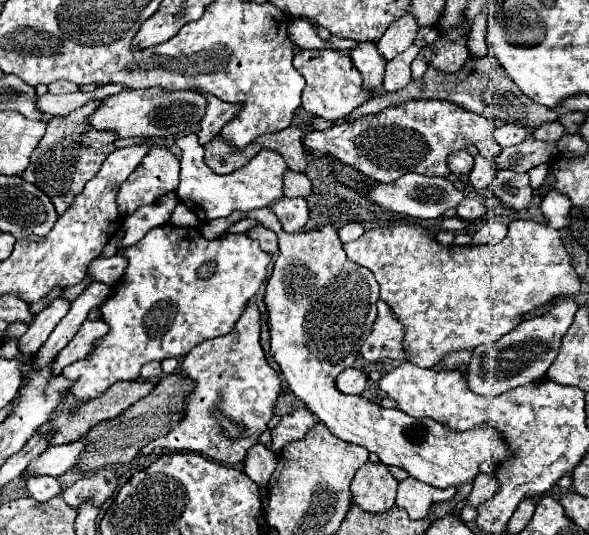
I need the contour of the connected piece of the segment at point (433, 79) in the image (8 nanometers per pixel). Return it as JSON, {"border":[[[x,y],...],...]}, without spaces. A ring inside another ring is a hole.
{"border":[[[487,52],[483,58],[467,58],[467,64],[459,70],[453,72],[451,76],[447,76],[447,72],[439,72],[437,68],[427,68],[427,72],[417,78],[411,80],[403,90],[399,92],[385,92],[383,96],[373,96],[371,100],[367,100],[365,104],[361,104],[359,108],[355,108],[355,112],[351,112],[347,116],[347,120],[355,120],[367,114],[377,114],[385,108],[391,106],[399,106],[407,100],[421,100],[421,98],[439,98],[439,100],[449,100],[455,102],[459,106],[463,106],[469,112],[477,112],[483,114],[489,120],[501,120],[505,124],[515,124],[515,126],[525,126],[525,128],[539,128],[545,122],[555,122],[559,118],[559,112],[547,108],[547,106],[539,106],[535,104],[531,98],[527,98],[513,82],[511,78],[503,72],[503,68],[499,66],[499,62],[495,60],[495,56],[491,56],[491,52]]]}

